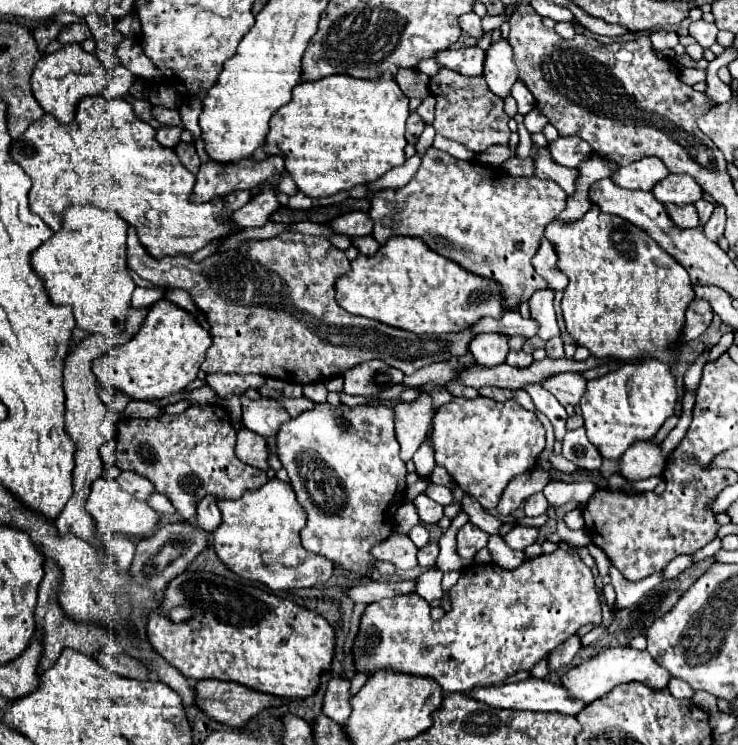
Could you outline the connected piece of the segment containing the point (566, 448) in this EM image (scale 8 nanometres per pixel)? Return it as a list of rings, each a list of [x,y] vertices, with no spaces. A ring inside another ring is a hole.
[[[584,428],[572,430],[564,436],[562,456],[568,458],[570,462],[574,462],[580,468],[586,468],[586,470],[598,470],[600,464],[602,464],[602,454],[588,440]]]

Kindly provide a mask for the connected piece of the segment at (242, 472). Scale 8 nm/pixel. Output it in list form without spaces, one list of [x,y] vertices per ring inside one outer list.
[[[192,404],[182,414],[122,418],[116,424],[116,466],[148,478],[156,492],[168,496],[184,520],[194,518],[198,502],[208,494],[216,496],[216,500],[234,500],[240,498],[244,490],[256,490],[268,482],[264,470],[236,458],[236,430],[232,428],[226,408],[220,404]]]

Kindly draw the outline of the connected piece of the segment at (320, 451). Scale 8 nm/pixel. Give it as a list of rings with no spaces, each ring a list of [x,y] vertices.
[[[322,402],[280,426],[276,452],[290,476],[298,502],[308,514],[308,522],[300,532],[306,550],[322,554],[350,572],[370,572],[376,566],[376,558],[370,550],[390,538],[396,530],[394,512],[404,502],[406,492],[406,464],[400,460],[398,450],[400,444],[394,436],[394,410],[384,404],[342,404],[334,408],[332,404]]]

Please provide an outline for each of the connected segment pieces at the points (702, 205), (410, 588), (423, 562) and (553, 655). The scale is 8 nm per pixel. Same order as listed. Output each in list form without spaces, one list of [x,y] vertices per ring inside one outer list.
[[[702,198],[702,200],[698,200],[694,206],[696,206],[698,214],[700,214],[700,222],[702,222],[700,226],[704,226],[704,222],[708,222],[708,218],[710,218],[710,216],[712,216],[712,212],[714,212],[714,204]]]
[[[406,580],[406,582],[370,582],[366,586],[350,588],[346,592],[346,596],[354,604],[372,604],[376,600],[398,596],[398,594],[404,594],[404,592],[414,592],[414,580]]]
[[[428,542],[426,546],[422,546],[422,548],[418,550],[418,564],[420,564],[422,568],[432,568],[432,566],[436,566],[438,552],[440,552],[438,544],[436,544],[436,542]]]
[[[572,634],[562,646],[558,646],[558,650],[552,650],[548,656],[548,664],[550,670],[556,670],[560,666],[566,666],[572,662],[572,658],[576,656],[576,652],[582,648],[582,638],[578,634]]]

